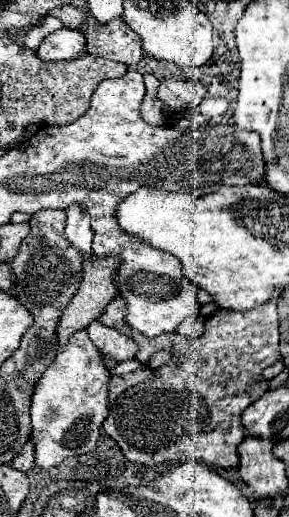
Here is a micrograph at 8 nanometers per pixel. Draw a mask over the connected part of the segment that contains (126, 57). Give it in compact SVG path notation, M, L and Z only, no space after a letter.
M89 17L83 33L89 41L87 51L97 57L121 61L125 65L139 63L143 57L139 37L127 27L121 17L117 21L111 21L109 25L97 25L97 21Z

